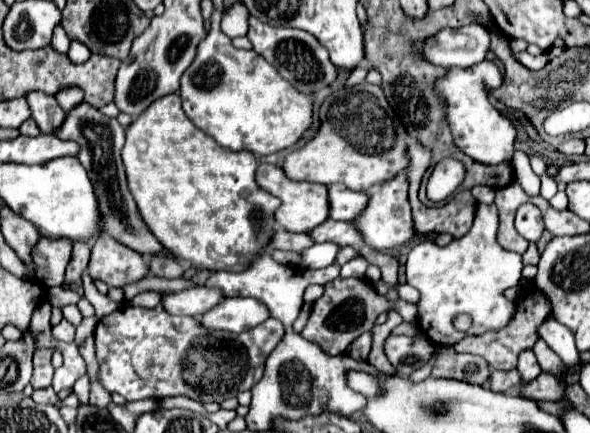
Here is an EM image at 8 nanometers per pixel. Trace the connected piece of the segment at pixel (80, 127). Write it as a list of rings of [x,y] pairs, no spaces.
[[[81,102],[67,114],[67,120],[63,122],[57,136],[61,140],[73,140],[81,148],[77,158],[83,162],[83,166],[95,186],[95,194],[99,200],[99,214],[101,214],[101,230],[139,254],[145,254],[145,256],[169,254],[161,246],[161,242],[157,242],[157,238],[151,234],[151,230],[139,216],[137,204],[127,188],[125,170],[123,170],[123,162],[121,162],[121,146],[125,144],[125,130],[117,122],[117,118],[103,116],[99,110],[93,110],[93,106],[85,106],[85,102]]]

